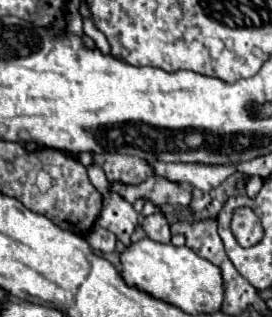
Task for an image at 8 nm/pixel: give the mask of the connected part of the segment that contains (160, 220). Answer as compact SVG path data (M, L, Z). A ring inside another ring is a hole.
M150 214L150 216L144 216L142 218L142 228L146 232L146 236L154 242L160 242L160 244L170 244L171 231L164 214Z

